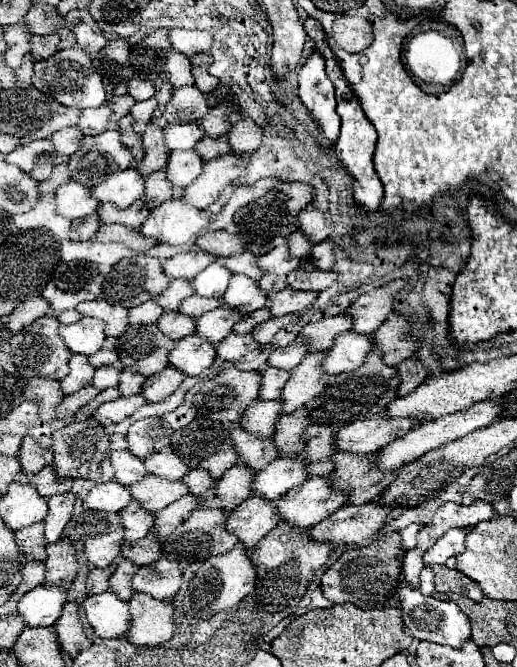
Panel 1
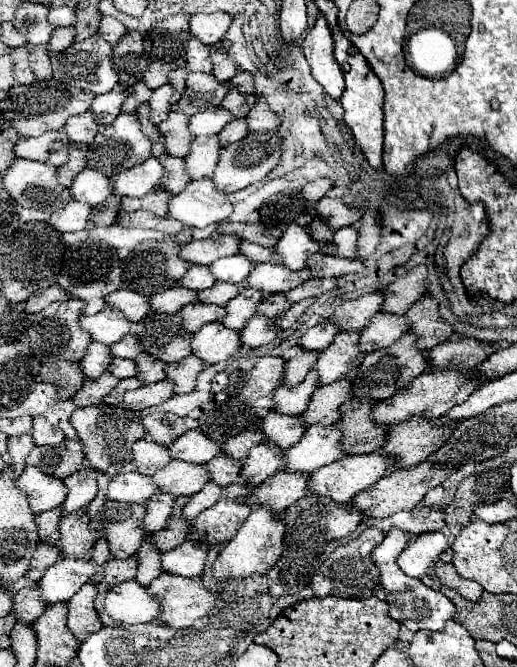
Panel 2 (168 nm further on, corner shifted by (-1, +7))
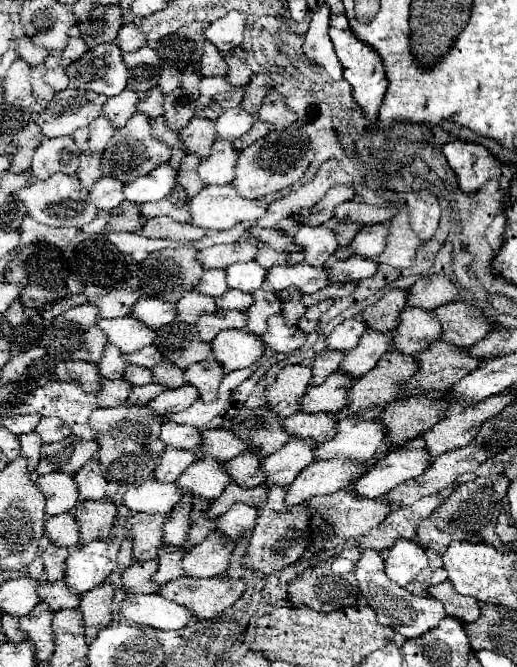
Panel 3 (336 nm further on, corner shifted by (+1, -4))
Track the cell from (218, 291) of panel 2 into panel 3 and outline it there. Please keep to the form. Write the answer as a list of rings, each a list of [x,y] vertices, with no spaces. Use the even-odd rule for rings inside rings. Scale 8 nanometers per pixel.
[[[229,289],[227,293],[223,293],[221,297],[215,299],[215,305],[219,309],[237,309],[237,311],[245,311],[249,305],[253,303],[253,297],[249,293],[237,291],[237,289]]]

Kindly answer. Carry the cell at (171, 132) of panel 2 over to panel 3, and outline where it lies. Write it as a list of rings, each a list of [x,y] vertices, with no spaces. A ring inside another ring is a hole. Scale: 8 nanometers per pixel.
[[[193,117],[185,129],[179,131],[179,137],[189,153],[197,153],[201,157],[209,157],[209,151],[217,139],[213,131],[213,121]]]

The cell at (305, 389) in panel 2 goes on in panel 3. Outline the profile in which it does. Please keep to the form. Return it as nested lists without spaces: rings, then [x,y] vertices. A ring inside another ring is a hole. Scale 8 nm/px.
[[[343,371],[329,375],[329,379],[325,379],[323,385],[311,387],[305,393],[301,411],[303,413],[317,413],[317,411],[337,413],[337,411],[341,411],[349,403],[347,395],[349,395],[349,389],[353,387],[355,379],[357,377],[347,375]]]

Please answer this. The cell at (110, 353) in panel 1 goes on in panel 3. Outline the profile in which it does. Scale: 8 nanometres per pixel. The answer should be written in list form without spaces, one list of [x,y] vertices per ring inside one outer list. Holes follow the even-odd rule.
[[[143,347],[143,349],[139,349],[139,351],[135,351],[135,353],[131,353],[131,355],[125,355],[125,361],[127,363],[133,363],[133,365],[143,365],[143,367],[149,367],[149,369],[153,369],[155,365],[159,365],[159,363],[163,363],[163,355],[157,351],[157,347]]]

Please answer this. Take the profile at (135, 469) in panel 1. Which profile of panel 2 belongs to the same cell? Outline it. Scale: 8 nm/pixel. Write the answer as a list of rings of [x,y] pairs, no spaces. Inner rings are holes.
[[[137,440],[131,448],[133,452],[133,466],[139,474],[151,476],[159,468],[171,462],[171,456],[165,446],[153,442],[153,440]]]

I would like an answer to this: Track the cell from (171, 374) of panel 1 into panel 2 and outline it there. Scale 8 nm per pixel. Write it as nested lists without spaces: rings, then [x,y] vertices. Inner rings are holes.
[[[187,356],[175,364],[167,366],[167,380],[175,384],[175,394],[185,394],[195,388],[195,376],[205,368],[205,364],[197,356]]]

